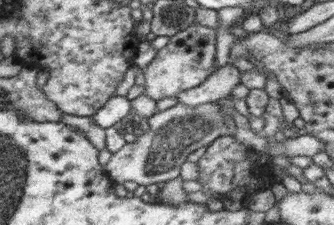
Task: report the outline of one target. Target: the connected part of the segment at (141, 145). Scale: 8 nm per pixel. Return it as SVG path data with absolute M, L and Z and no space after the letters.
M178 103L175 106L158 111L144 121L144 127L138 131L132 143L125 143L103 166L105 174L123 184L124 181L135 181L138 185L167 182L180 176L180 166L194 150L208 146L219 136L230 136L225 124L225 114L220 112L217 103L188 107Z

